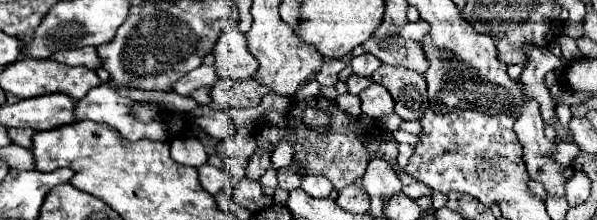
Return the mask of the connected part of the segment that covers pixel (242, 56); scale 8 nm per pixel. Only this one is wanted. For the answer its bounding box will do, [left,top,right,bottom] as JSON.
[213,27,257,79]

